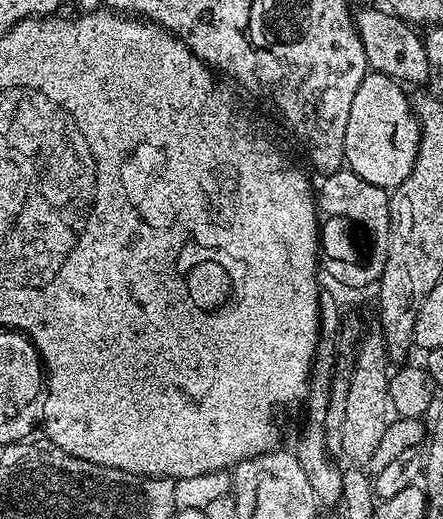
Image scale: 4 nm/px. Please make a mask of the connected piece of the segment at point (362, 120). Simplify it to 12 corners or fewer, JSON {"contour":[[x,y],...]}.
{"contour":[[367,71],[345,167],[393,190],[412,174],[422,128],[399,81]]}

